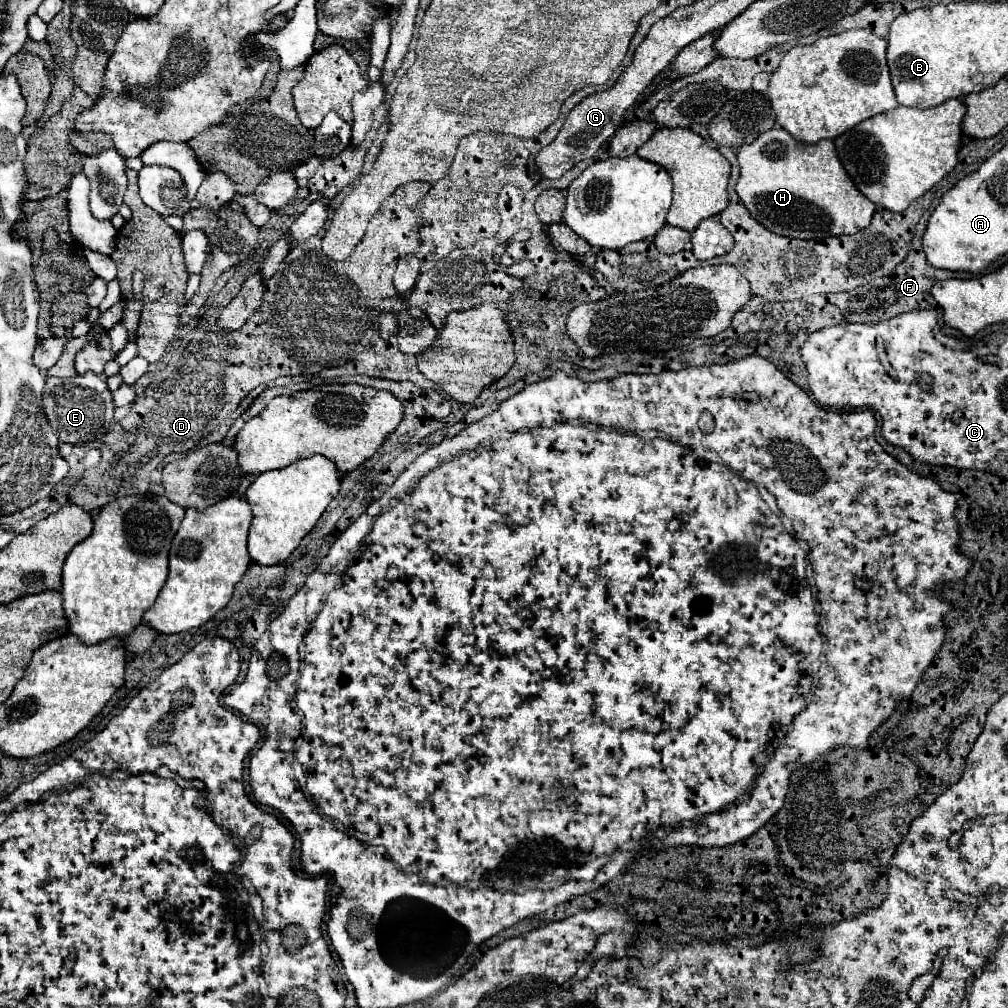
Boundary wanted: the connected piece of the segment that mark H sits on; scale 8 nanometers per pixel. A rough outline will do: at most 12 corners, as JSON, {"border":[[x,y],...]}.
{"border":[[770,129],[736,149],[736,193],[768,231],[826,239],[876,207],[834,143]]}

